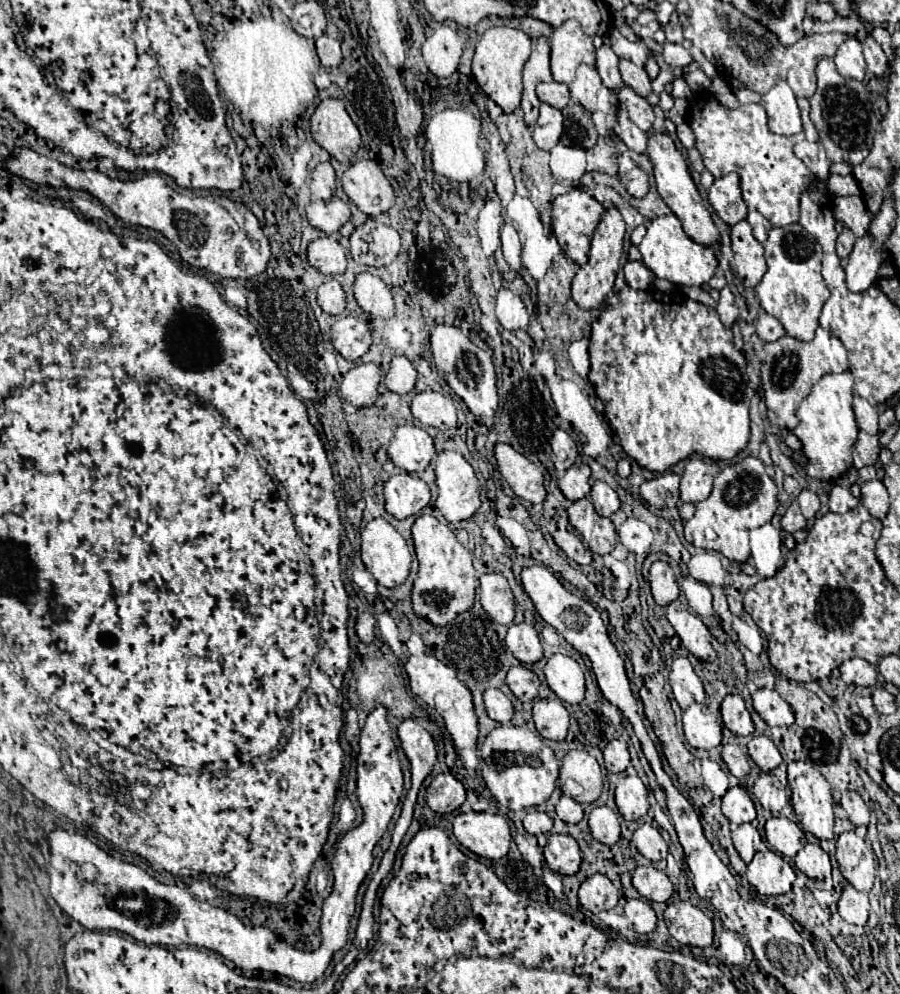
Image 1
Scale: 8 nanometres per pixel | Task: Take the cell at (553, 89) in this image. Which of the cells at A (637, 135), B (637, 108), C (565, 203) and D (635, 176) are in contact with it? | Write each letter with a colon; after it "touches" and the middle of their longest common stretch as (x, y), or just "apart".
A: apart
B: apart
C: apart
D: apart

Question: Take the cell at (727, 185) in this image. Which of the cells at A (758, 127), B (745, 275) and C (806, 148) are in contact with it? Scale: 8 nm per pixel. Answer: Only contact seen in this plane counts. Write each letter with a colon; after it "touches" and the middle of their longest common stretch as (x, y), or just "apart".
A: touches (739, 185)
B: touches (737, 222)
C: apart

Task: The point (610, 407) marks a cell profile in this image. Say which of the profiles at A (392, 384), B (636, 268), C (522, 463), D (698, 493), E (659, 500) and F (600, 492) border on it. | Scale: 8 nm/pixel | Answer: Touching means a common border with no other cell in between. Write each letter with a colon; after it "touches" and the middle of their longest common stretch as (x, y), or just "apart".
A: apart
B: touches (637, 289)
C: apart
D: touches (701, 455)
E: touches (665, 470)
F: apart

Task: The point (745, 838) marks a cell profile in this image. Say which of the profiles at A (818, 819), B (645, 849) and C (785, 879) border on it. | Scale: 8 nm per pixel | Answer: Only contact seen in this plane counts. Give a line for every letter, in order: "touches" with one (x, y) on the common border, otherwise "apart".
A: apart
B: apart
C: touches (753, 855)

